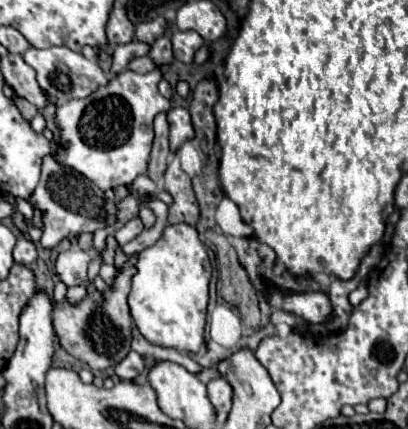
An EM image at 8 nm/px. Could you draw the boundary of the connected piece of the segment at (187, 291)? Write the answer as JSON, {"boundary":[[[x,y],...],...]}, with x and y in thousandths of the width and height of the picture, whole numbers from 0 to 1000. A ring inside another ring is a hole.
{"boundary":[[[461,520],[412,524],[397,552],[343,590],[338,636],[324,646],[314,711],[343,776],[377,804],[441,818],[485,818],[500,800],[510,655],[520,618],[480,529]]]}

